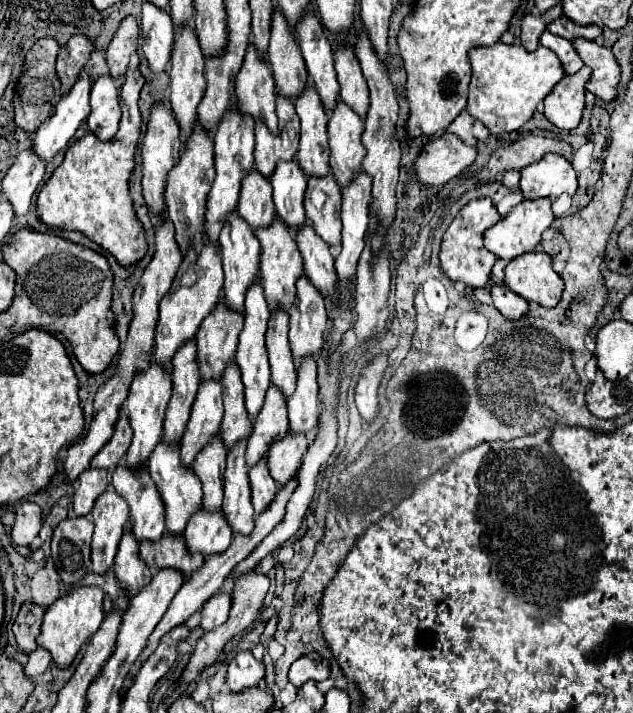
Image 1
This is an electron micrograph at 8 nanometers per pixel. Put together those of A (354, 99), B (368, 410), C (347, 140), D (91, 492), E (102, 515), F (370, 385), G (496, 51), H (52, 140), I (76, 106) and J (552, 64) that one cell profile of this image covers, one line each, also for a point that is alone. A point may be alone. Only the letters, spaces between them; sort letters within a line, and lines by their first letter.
A
B F
C
D
E
G J
H I

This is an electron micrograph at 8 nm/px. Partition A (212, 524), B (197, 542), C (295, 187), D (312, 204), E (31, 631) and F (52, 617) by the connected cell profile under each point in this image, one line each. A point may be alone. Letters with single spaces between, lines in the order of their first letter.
A B
C
D
E
F

